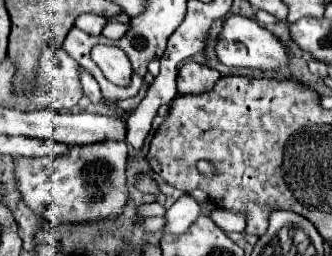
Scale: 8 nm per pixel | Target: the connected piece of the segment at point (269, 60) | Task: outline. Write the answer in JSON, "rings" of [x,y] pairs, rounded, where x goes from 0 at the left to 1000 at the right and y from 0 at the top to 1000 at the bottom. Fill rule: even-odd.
{"rings":[[[690,63],[678,70],[672,117],[660,133],[660,164],[648,180],[654,227],[696,266],[774,266],[774,273],[840,273],[864,266],[877,242],[870,188],[852,156],[840,156],[828,133],[816,133],[798,102],[780,86],[738,70],[738,63]]]}

